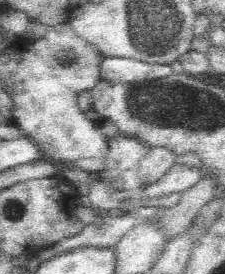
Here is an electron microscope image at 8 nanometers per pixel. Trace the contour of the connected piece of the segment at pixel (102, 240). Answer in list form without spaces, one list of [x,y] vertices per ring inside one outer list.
[[[135,212],[120,217],[95,218],[86,224],[79,234],[63,238],[50,248],[61,254],[61,251],[75,250],[78,248],[114,248],[125,236],[125,232],[135,222]]]

